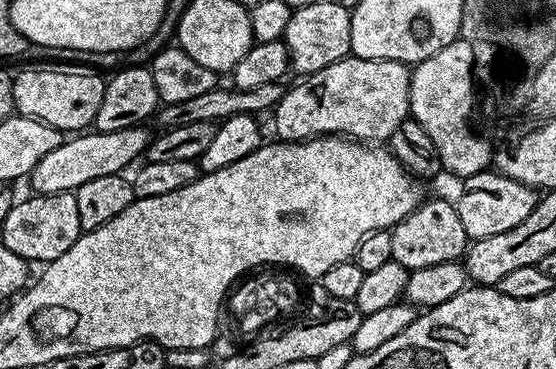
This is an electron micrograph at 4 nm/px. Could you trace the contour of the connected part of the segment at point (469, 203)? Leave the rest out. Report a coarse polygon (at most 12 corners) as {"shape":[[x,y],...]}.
{"shape":[[495,169],[454,199],[469,240],[522,225],[538,195]]}

